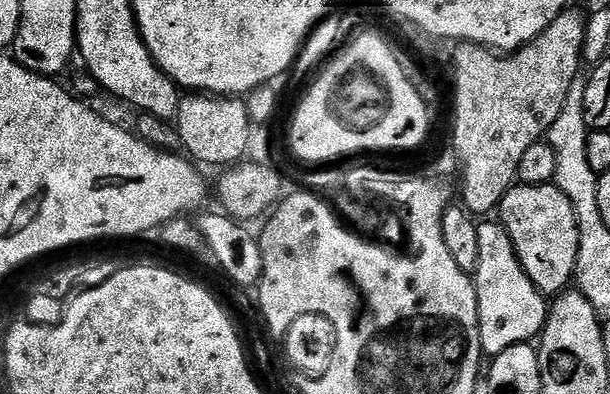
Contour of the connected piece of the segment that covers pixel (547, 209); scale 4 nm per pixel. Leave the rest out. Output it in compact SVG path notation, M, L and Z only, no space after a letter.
M555 183L513 184L500 201L498 224L504 228L506 235L510 235L510 243L514 245L526 275L541 293L559 295L573 284L580 232L570 199L566 199L564 192Z

